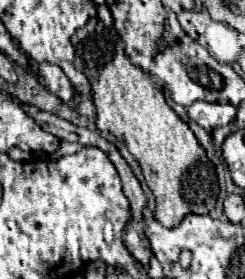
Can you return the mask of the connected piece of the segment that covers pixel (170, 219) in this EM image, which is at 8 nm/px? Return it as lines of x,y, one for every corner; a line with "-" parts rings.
111,29
93,33
75,49
75,67
89,75
91,81
93,103
97,107
97,127
125,141
131,155
139,161
145,181
157,199
155,219
165,227
177,227
177,223
189,213
205,215
213,211
217,199
209,199
209,185
219,191
219,183
183,181
183,175
197,163
197,159
207,163
205,149
199,145
189,125
167,105
163,89
155,87
151,75
129,61
117,33

